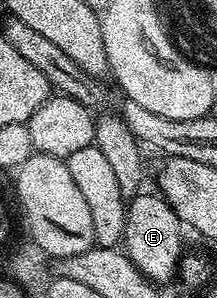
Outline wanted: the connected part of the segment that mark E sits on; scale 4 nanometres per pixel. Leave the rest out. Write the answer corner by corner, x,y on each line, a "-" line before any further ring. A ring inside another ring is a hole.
140,194
128,203
127,221
125,222
127,231
125,252
152,282
171,279
174,281
185,255
185,249
183,249
185,225
162,195
154,195

